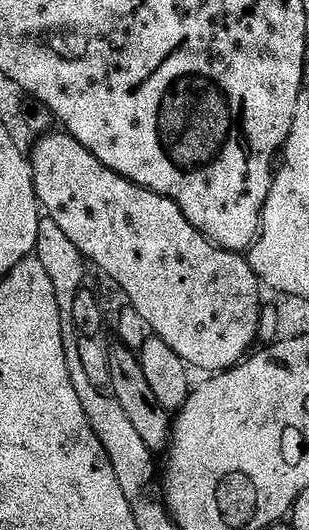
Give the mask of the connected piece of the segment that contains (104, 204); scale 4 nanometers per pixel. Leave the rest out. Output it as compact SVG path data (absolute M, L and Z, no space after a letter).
M54 130L49 134L43 135L34 144L33 151L29 153L28 159L30 161L30 168L34 172L34 189L38 195L41 211L68 234L73 245L83 253L85 259L93 267L95 264L104 275L111 276L126 291L126 296L130 299L127 300L129 307L136 310L136 313L145 322L147 329L155 337L161 337L187 366L194 370L195 368L199 368L200 371L206 372L205 374L217 374L234 367L235 364L239 363L255 347L253 344L259 339L258 319L260 318L260 312L264 304L262 300L258 301L258 288L260 289L259 278L245 255L229 252L211 244L210 239L204 233L196 230L192 226L192 222L188 222L188 218L184 218L180 206L176 206L174 200L169 200L166 196L156 194L147 188L141 188L141 186L134 184L128 178L124 178L120 174L108 170L108 166L101 164L88 149L80 146L80 142L76 142L76 138L72 138L65 131Z

